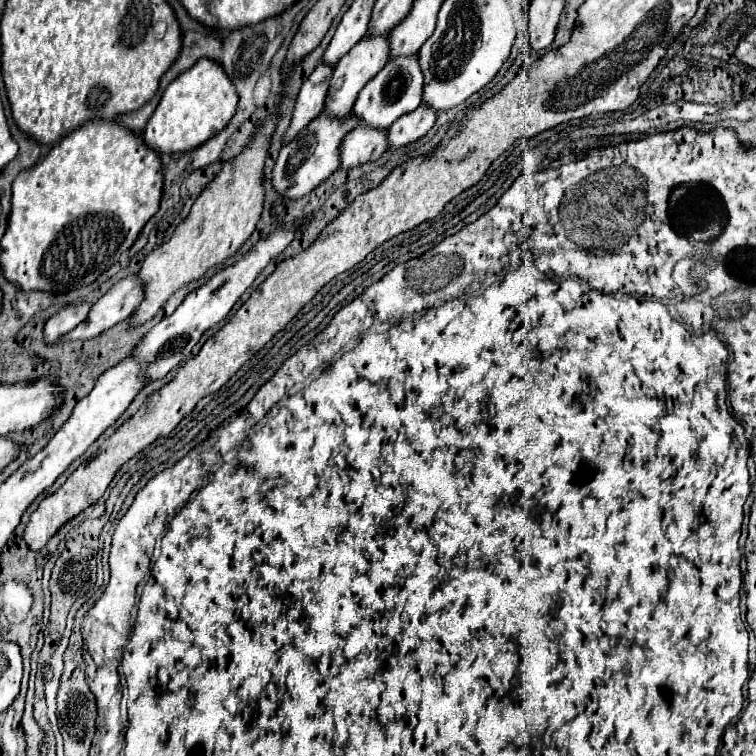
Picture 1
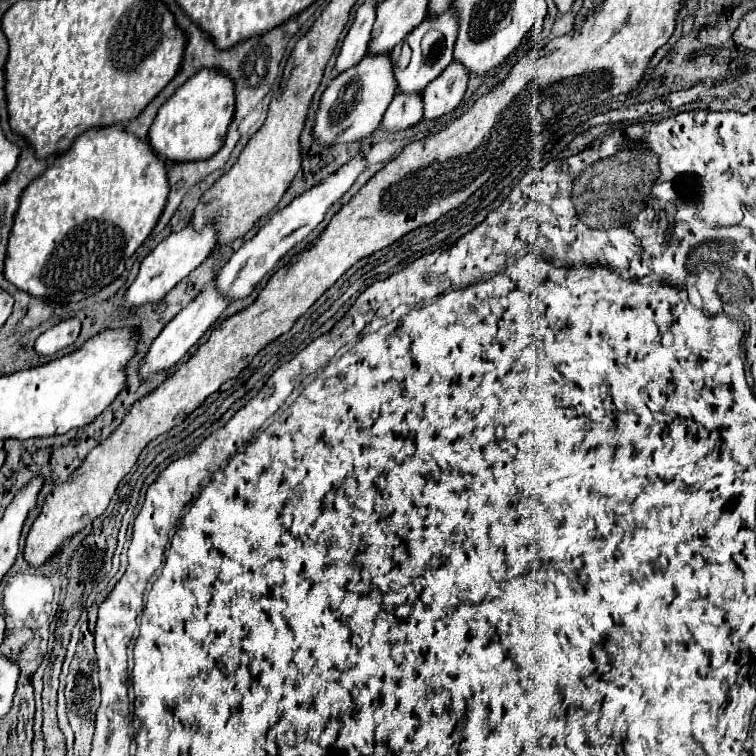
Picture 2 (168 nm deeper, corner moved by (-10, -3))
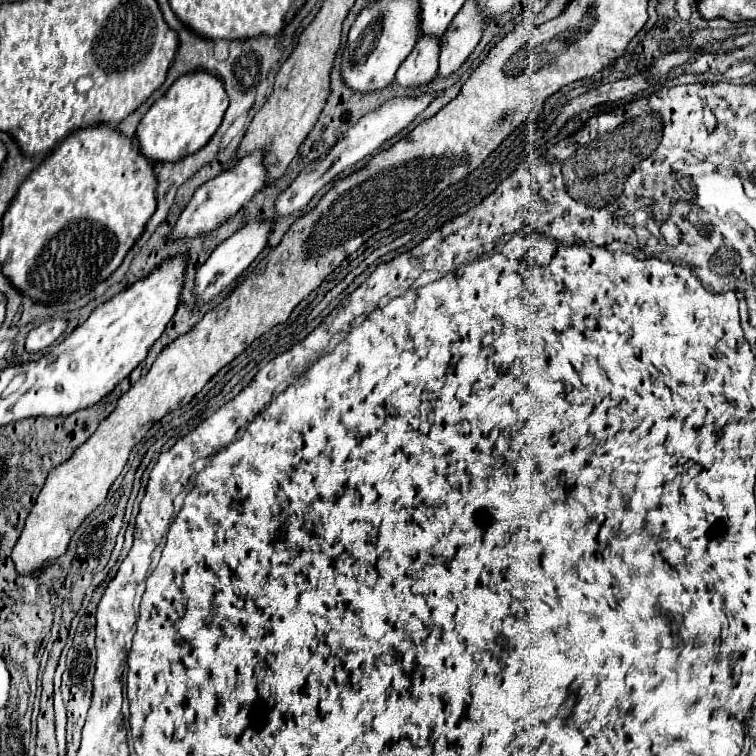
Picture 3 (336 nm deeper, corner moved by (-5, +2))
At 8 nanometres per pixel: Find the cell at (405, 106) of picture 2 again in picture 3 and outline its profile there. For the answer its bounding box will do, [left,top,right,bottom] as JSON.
[395,38,439,86]

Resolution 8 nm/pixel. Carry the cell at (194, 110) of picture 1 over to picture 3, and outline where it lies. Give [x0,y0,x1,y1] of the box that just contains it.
[135,70,227,162]

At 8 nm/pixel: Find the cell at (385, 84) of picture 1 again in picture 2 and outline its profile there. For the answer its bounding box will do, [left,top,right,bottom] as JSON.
[390,7,456,95]

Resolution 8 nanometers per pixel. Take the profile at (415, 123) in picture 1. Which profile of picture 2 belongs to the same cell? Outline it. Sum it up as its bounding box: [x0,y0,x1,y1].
[422,63,468,123]

